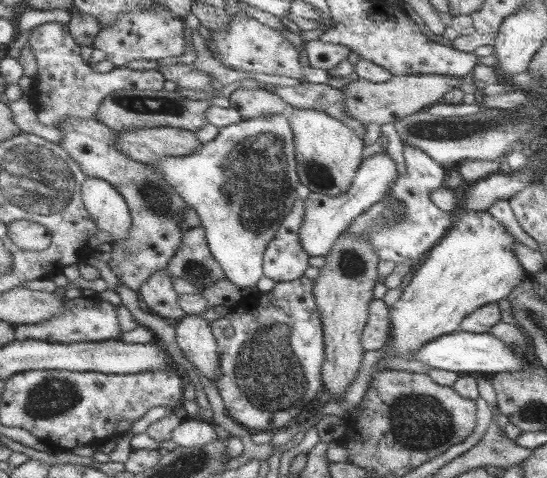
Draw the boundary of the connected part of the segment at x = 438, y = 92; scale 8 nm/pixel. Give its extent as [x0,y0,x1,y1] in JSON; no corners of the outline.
[343,73,477,125]

